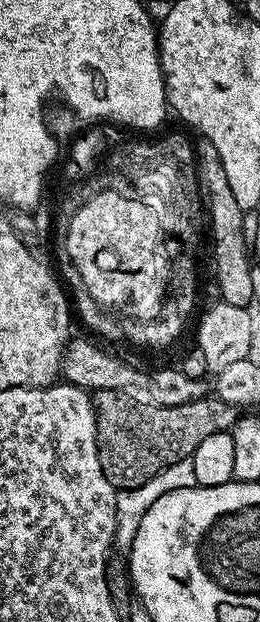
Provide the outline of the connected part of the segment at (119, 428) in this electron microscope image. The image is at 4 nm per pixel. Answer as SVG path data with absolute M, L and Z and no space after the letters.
M102 390L92 396L92 405L96 408L98 462L117 490L142 486L179 460L191 458L210 434L229 431L238 419L237 409L219 398L155 408L153 404L134 404L114 390Z

